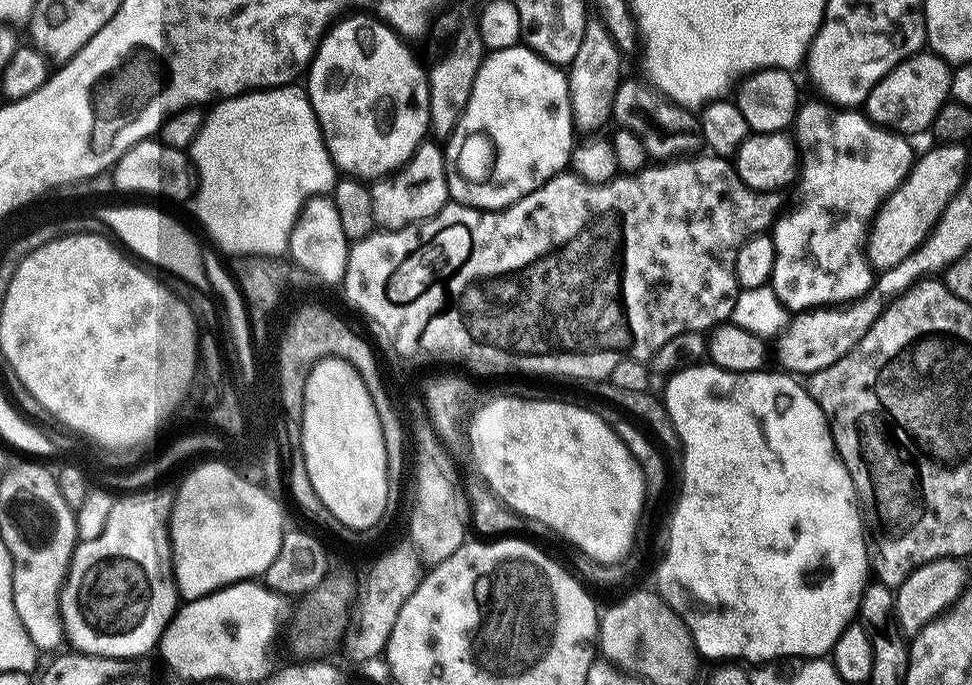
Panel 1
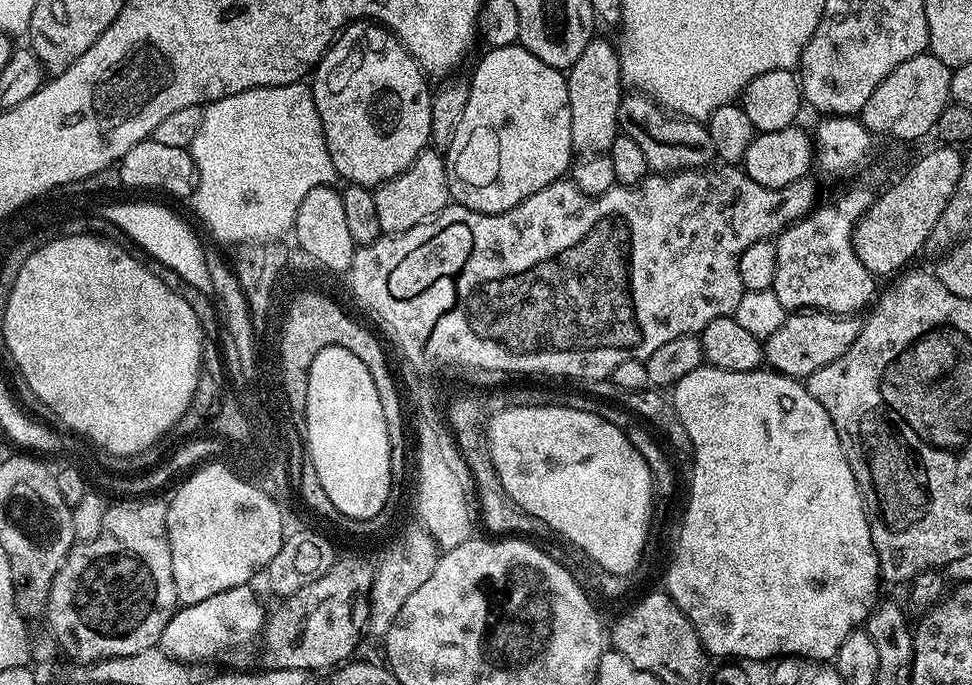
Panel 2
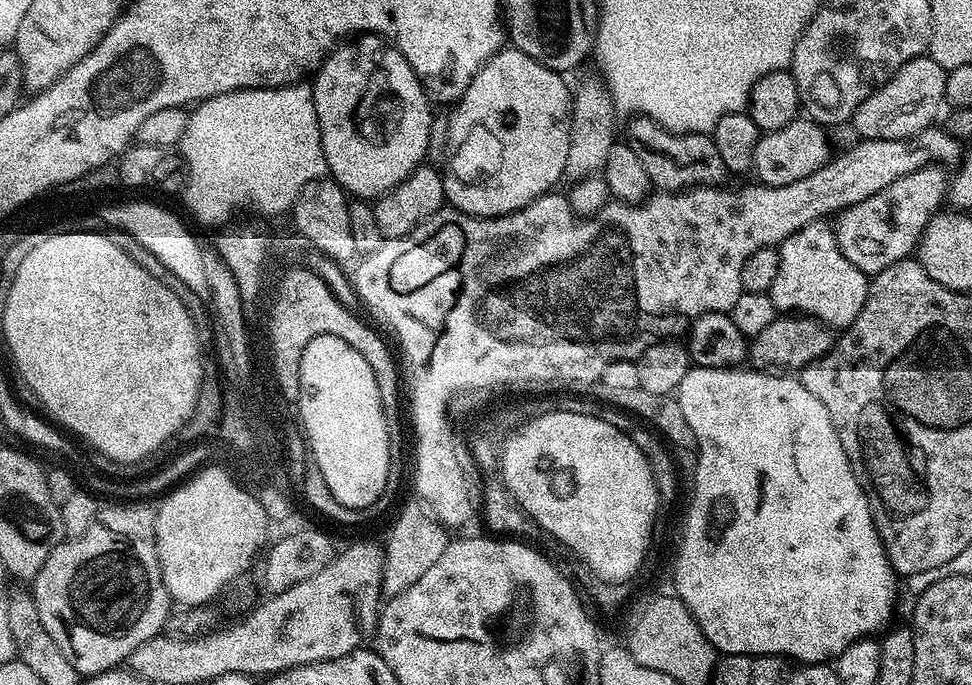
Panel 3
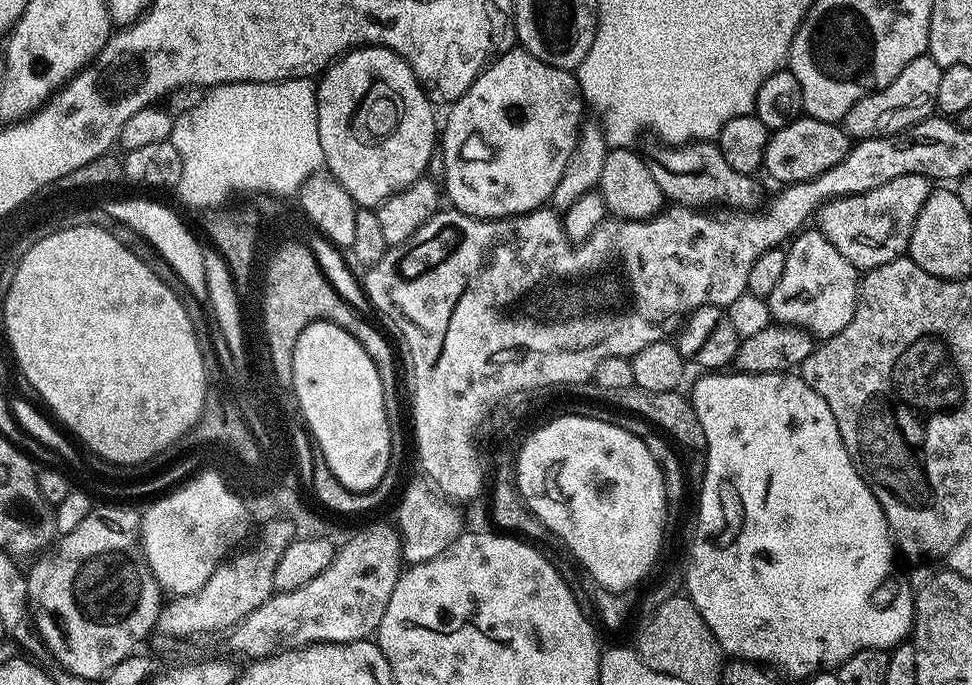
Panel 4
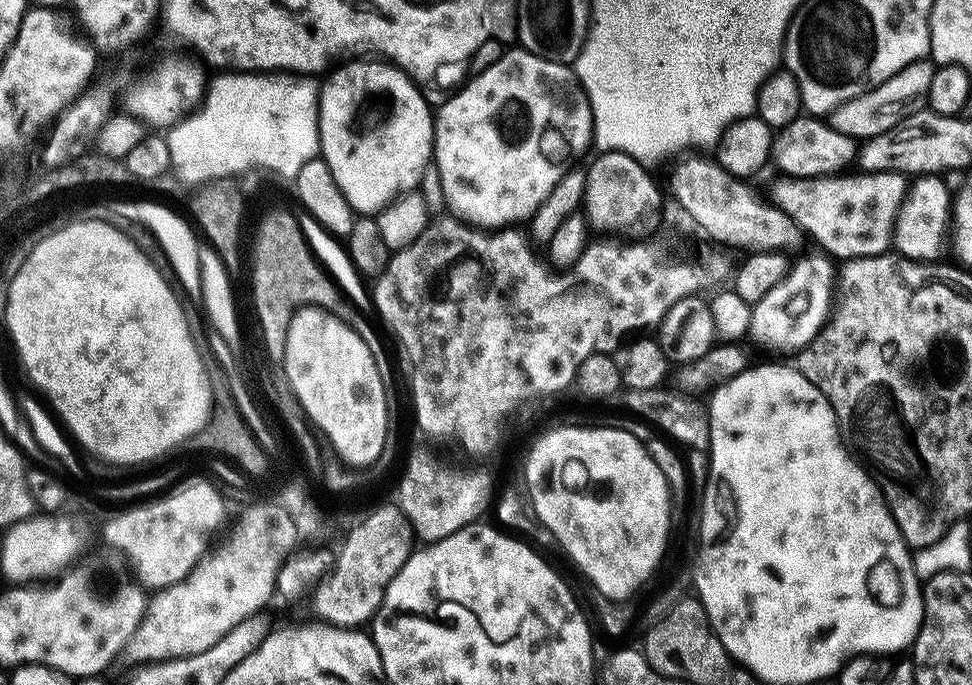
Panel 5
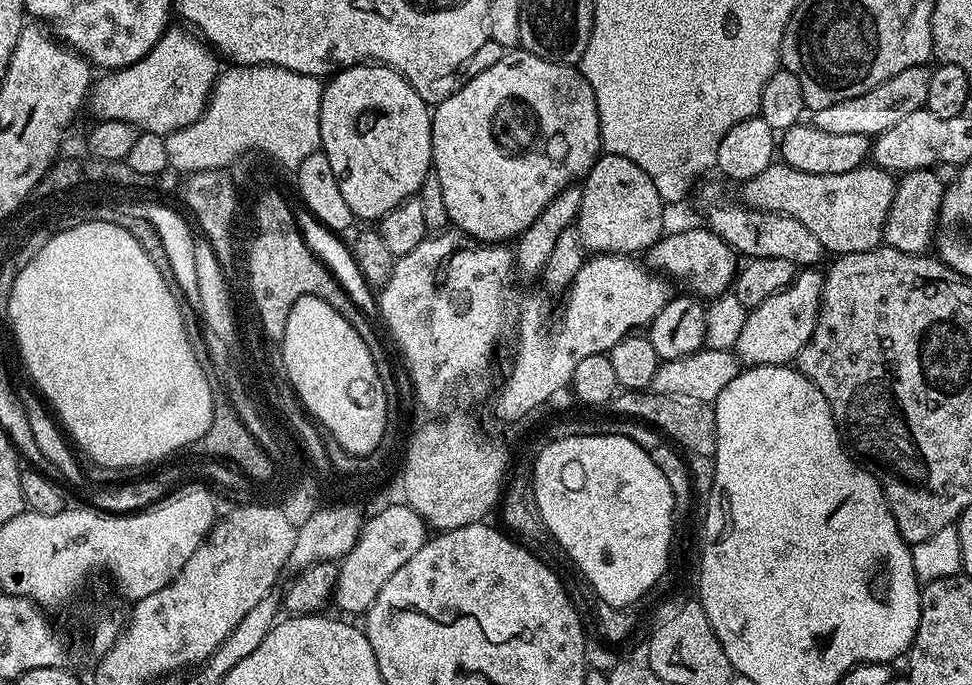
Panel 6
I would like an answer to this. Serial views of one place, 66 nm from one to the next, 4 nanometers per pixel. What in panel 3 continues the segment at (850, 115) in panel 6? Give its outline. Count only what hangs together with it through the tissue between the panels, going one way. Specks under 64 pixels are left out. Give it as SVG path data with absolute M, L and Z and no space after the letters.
M930 55L916 56L902 66L880 88L874 89L850 117L857 137L865 140L897 140L910 138L937 123L936 115L946 101L946 69L938 66Z

